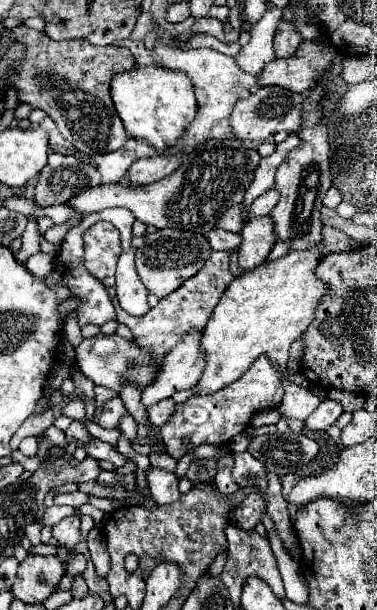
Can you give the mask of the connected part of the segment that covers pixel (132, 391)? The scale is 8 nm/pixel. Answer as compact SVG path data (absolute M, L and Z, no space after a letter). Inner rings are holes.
M125 382L121 386L121 400L125 402L125 408L131 412L137 424L147 424L147 410L141 410L141 388L133 382Z

